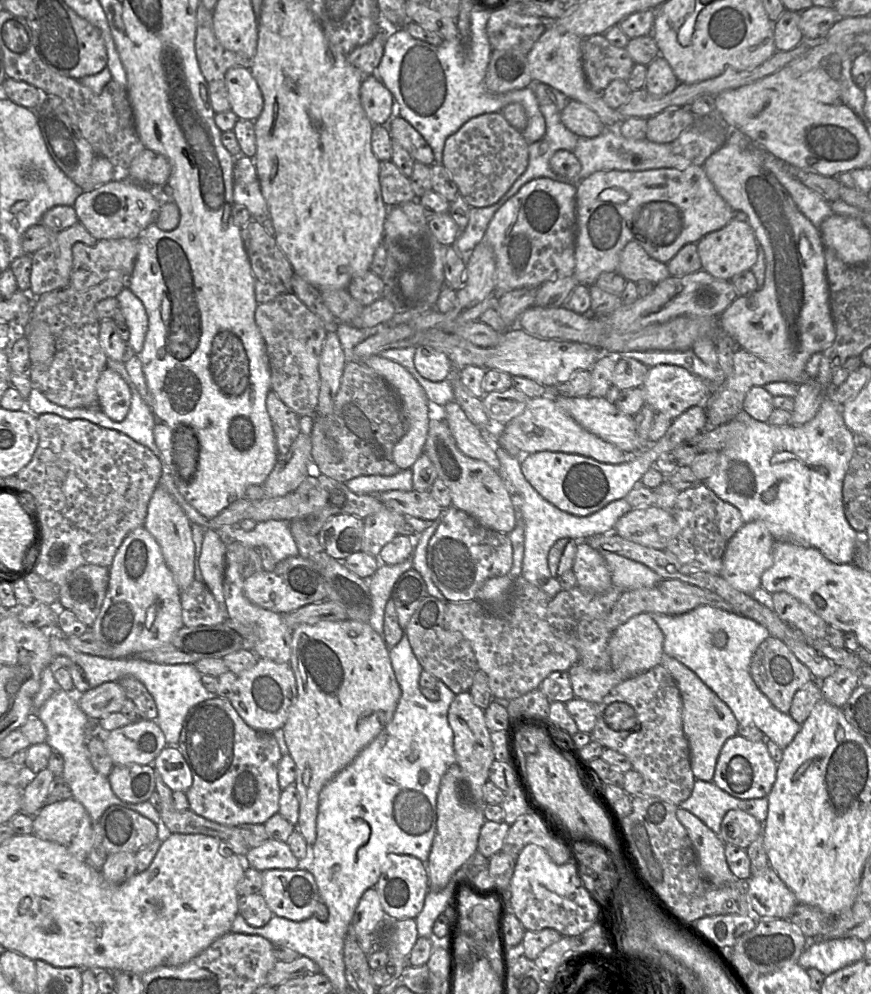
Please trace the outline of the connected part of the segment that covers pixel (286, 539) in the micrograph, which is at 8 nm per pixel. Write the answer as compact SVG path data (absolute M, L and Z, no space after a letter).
M267 520L259 522L250 531L242 530L238 525L219 531L227 540L236 540L247 547L268 548L277 563L299 555L292 536L289 521Z

